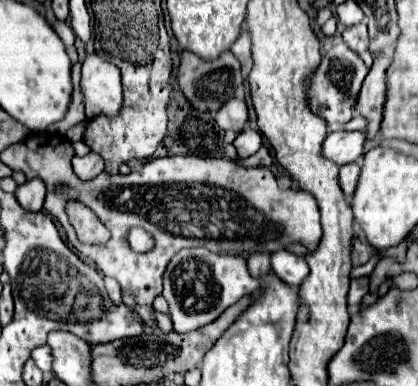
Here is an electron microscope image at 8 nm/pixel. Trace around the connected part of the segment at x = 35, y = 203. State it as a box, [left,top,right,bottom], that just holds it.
[16,179,46,211]

